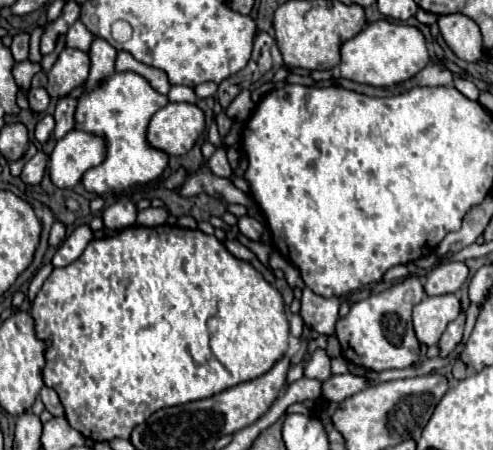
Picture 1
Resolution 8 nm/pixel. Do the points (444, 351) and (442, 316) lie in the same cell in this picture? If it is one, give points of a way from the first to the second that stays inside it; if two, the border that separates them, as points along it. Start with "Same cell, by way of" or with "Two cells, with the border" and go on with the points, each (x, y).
Two cells, with the border (437, 345), (447, 325), (455, 321), (460, 312), (462, 312)

